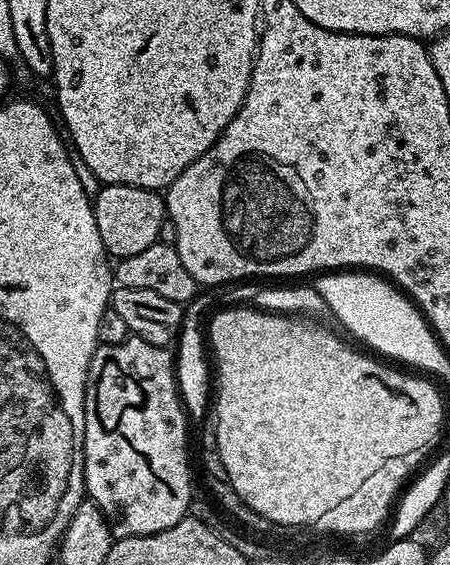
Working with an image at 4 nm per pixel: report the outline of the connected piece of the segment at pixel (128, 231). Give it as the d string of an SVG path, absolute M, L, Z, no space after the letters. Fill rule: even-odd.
M105 184L100 189L101 191L92 199L92 204L95 212L95 224L99 224L99 236L105 245L105 253L109 255L110 259L120 260L127 256L136 256L138 252L144 252L146 248L151 248L151 244L157 242L159 224L167 221L164 197L156 190L127 184L115 184L114 186Z

